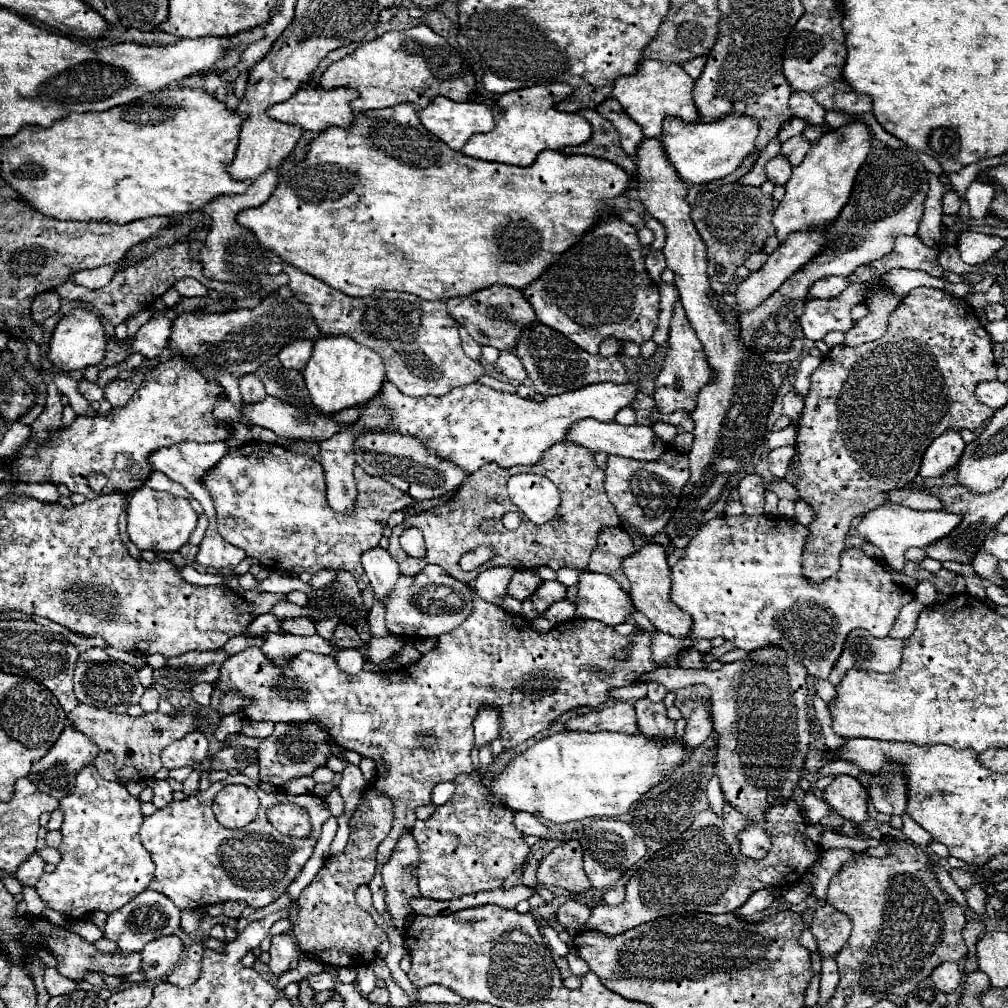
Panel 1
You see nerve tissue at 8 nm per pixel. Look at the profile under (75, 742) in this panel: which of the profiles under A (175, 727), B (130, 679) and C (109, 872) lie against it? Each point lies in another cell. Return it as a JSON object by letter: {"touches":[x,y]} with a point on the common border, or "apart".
{"A":{"touches":[87,738]},"B":"apart","C":{"touches":[75,781]}}

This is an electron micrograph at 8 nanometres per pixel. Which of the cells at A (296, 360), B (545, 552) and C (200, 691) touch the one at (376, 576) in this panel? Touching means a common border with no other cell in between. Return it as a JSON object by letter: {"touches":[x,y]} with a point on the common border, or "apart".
{"A":"apart","B":{"touches":[394,559]},"C":"apart"}

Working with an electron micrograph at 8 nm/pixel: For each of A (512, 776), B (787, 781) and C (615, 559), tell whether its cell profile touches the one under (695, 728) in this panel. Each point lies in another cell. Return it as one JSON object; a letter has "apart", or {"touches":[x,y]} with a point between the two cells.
{"A":{"touches":[682,746]},"B":{"touches":[710,716]},"C":"apart"}

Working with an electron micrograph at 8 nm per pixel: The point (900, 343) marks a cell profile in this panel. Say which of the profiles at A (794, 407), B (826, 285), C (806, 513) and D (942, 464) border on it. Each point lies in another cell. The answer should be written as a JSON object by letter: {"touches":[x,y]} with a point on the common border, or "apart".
{"A":{"touches":[801,411]},"B":"apart","C":{"touches":[811,510]},"D":{"touches":[931,443]}}

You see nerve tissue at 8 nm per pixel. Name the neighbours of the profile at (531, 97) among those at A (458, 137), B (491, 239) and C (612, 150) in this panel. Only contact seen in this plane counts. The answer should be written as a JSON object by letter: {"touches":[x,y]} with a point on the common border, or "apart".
{"A":{"touches":[482,132]},"B":{"touches":[504,162]},"C":{"touches":[583,141]}}

